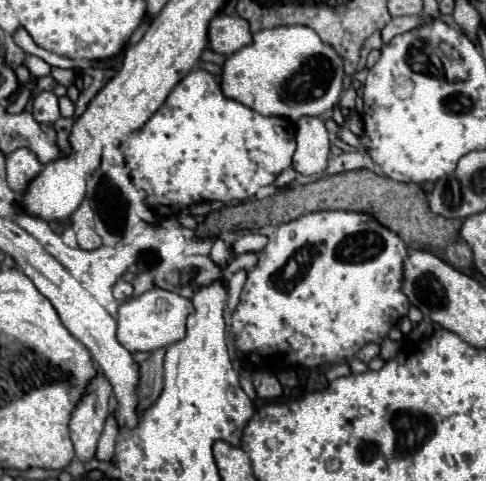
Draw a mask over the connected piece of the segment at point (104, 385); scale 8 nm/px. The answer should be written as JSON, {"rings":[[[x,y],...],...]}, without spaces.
{"rings":[[[99,372],[91,380],[85,396],[71,414],[69,422],[71,440],[75,446],[75,454],[81,462],[89,462],[95,456],[95,448],[103,432],[105,418],[109,416],[109,396],[111,396],[111,384]]]}

